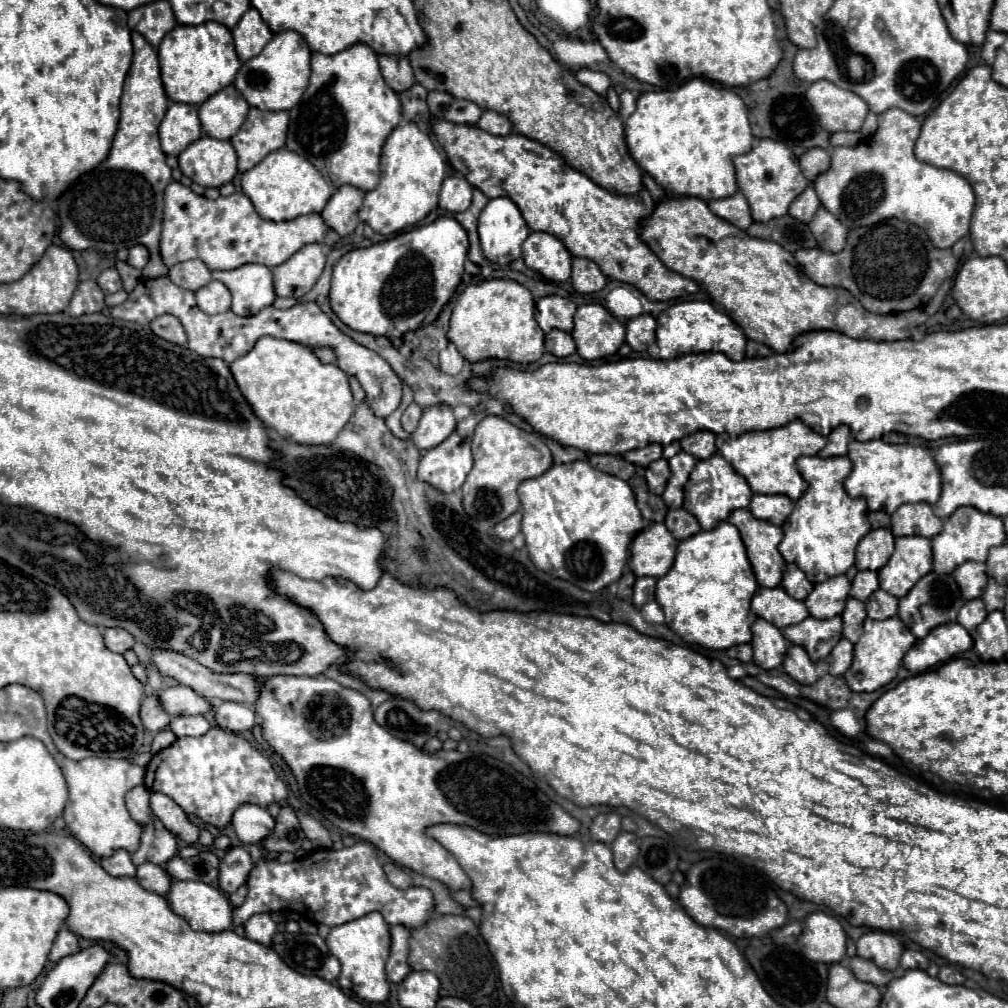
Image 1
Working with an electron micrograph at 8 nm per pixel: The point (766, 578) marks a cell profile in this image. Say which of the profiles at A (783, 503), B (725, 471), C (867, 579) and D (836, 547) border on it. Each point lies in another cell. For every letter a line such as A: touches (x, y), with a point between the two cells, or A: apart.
A: touches (762, 519)
B: touches (736, 509)
C: apart
D: touches (778, 546)

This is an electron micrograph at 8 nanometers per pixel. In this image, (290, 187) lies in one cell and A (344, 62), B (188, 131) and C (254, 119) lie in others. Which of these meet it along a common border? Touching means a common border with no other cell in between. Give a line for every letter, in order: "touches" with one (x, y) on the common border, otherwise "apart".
A: touches (296, 152)
B: apart
C: touches (262, 159)

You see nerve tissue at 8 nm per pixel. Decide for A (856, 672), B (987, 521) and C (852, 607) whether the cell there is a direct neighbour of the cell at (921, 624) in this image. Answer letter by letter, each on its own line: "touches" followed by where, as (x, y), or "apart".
A: touches (907, 626)
B: touches (942, 573)
C: apart

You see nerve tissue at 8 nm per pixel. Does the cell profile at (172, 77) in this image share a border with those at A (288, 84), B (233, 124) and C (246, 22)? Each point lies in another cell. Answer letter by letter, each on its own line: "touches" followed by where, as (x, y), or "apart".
A: touches (236, 72)
B: touches (214, 93)
C: touches (234, 46)

